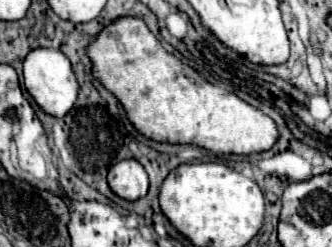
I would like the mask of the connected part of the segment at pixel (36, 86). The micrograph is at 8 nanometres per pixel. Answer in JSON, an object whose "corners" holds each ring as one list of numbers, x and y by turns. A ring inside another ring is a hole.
{"corners":[[51,48,31,50,27,58,23,60,23,82,25,82,27,92,39,104,39,108,57,118,63,118,77,100,77,90,79,90,77,78,73,74,71,62,59,50,51,50]]}

